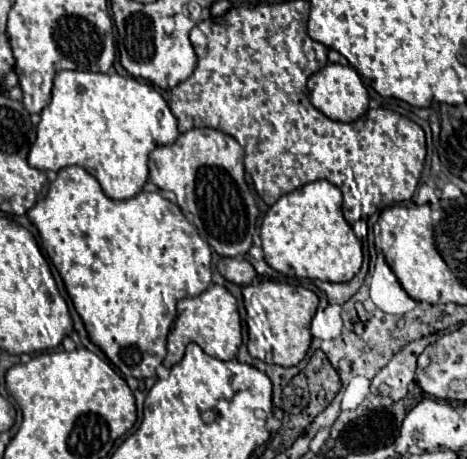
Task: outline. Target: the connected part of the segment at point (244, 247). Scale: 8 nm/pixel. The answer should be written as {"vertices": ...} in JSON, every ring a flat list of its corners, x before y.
{"vertices":[[192,128,172,146,158,146,150,154,150,180,166,192,174,192,178,206,198,228,198,234,220,256,244,256,252,246,258,208,244,180,244,150,240,144,212,128]]}

